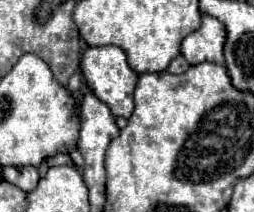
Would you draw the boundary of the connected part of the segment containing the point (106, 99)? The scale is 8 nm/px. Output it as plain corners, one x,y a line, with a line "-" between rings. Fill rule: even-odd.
103,45
103,47
87,47
81,57
81,71
89,85
89,89
95,93
97,99
101,99
115,117
129,119
133,113
133,89
137,85
137,73
129,67
125,51
115,45

